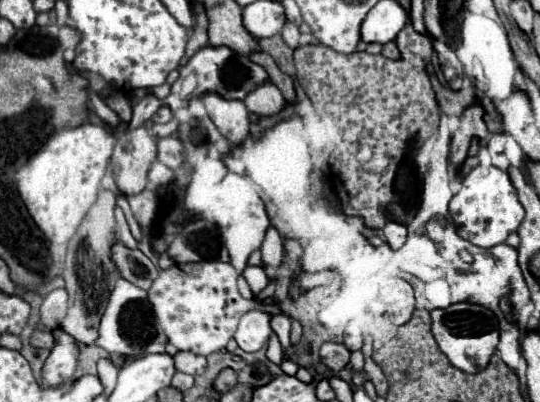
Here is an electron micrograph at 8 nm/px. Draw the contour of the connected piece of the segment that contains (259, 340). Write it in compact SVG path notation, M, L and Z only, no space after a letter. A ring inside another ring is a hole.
M259 309L249 311L241 317L241 323L239 323L237 333L233 335L233 339L237 341L237 345L243 351L249 351L249 353L259 351L267 343L269 335L273 333L269 321L271 321L269 313L259 311Z

